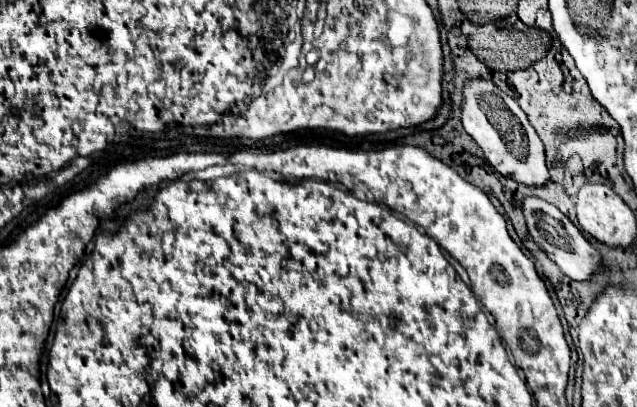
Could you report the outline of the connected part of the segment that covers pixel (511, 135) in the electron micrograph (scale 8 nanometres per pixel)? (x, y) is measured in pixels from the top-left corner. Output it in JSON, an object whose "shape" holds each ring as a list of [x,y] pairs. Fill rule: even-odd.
{"shape":[[[486,80],[466,82],[462,124],[464,130],[474,138],[474,142],[482,148],[488,164],[502,176],[508,176],[524,186],[546,186],[550,182],[542,140],[530,126],[518,102],[492,82]]]}

